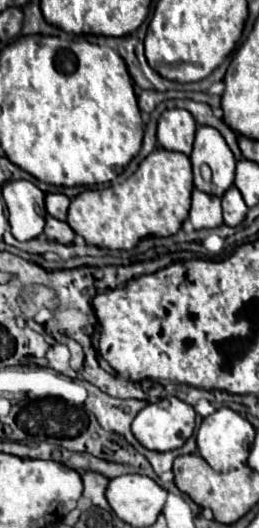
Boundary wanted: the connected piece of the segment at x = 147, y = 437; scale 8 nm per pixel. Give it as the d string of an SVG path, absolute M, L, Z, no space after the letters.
M171 395L171 397L165 397L165 399L159 399L155 403L145 405L137 413L137 417L133 419L131 431L133 431L135 439L151 451L161 451L161 453L173 451L173 449L183 447L183 443L193 435L193 431L195 431L195 411L189 403Z

